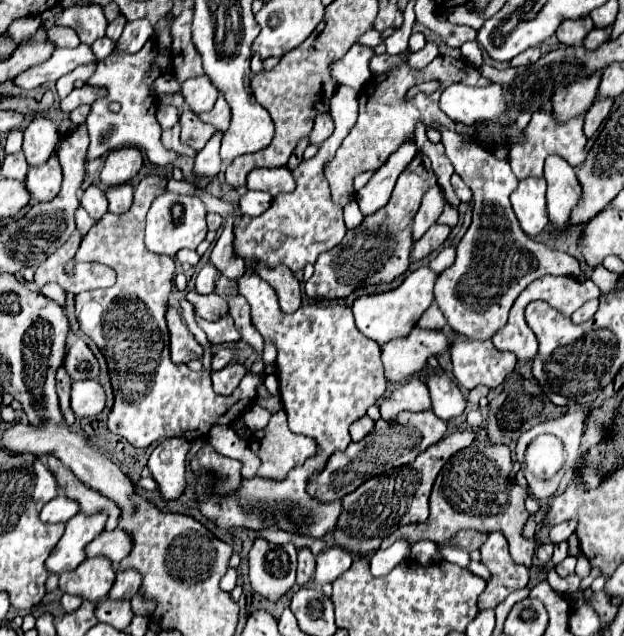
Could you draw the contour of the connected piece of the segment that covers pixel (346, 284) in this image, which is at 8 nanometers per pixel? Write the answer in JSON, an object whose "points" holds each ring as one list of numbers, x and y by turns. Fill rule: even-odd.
{"points":[[417,153,413,161,401,171,393,195,385,207,377,213,363,217,357,229,349,229,339,247,319,255,315,261,315,273,305,281,305,293,311,299,347,299,355,289,367,285,385,285,403,275,409,269,409,253,413,249,413,217,419,209,423,191,435,185,435,173,427,155]]}

